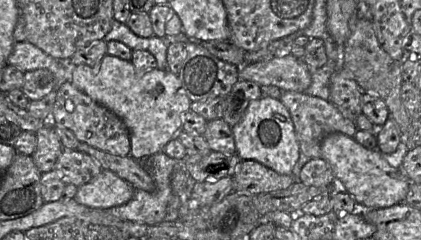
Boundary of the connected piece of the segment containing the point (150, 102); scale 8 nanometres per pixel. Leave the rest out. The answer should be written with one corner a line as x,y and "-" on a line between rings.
108,54
95,65
74,65
69,81
124,122
130,135
130,156
134,159
163,152
169,141
178,139
184,116
192,104
176,74
158,69
139,71
130,61

